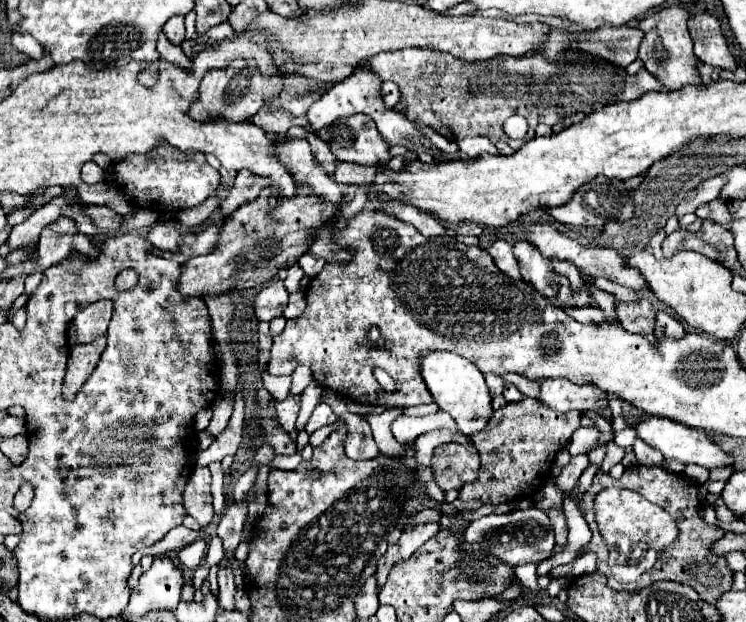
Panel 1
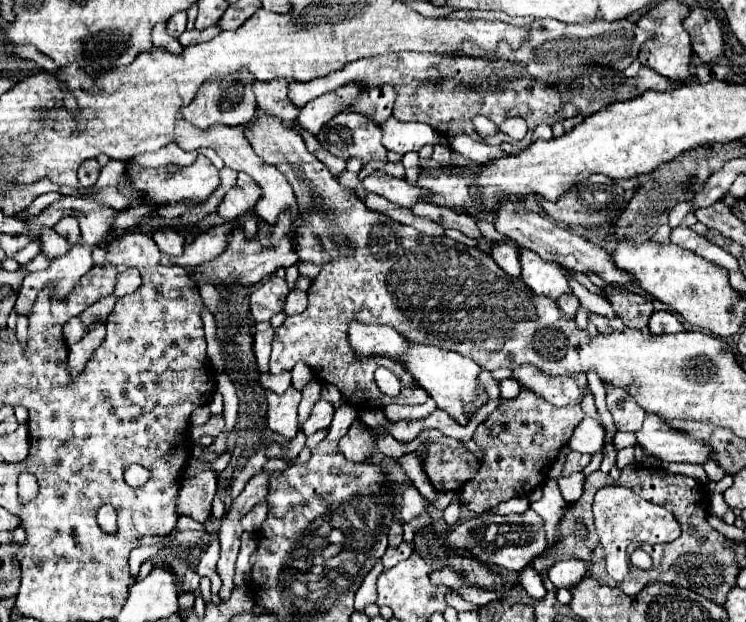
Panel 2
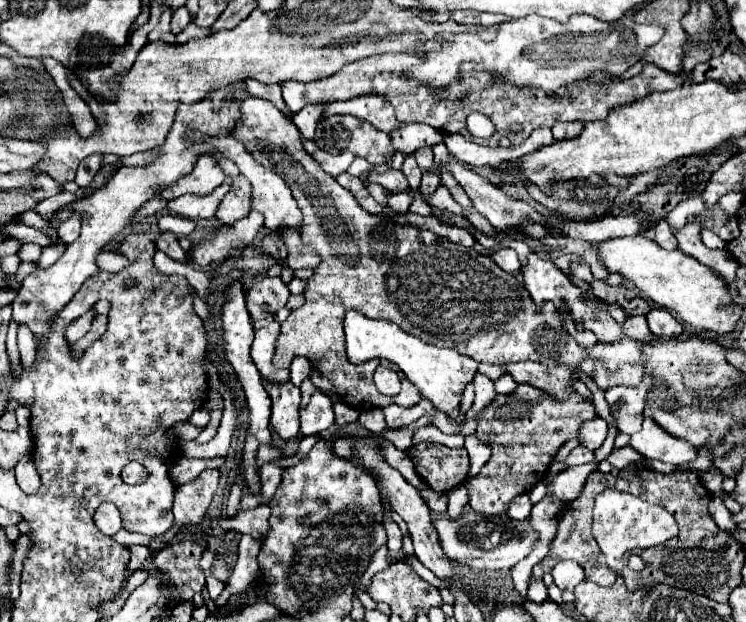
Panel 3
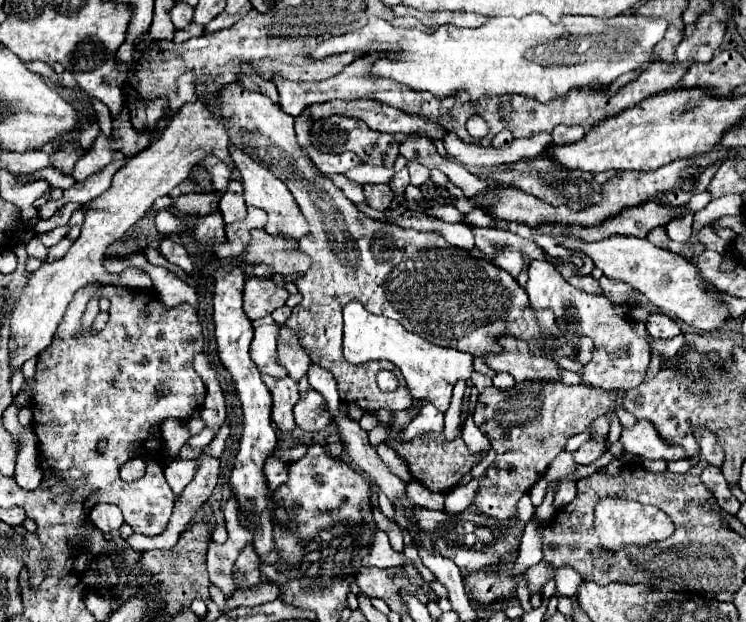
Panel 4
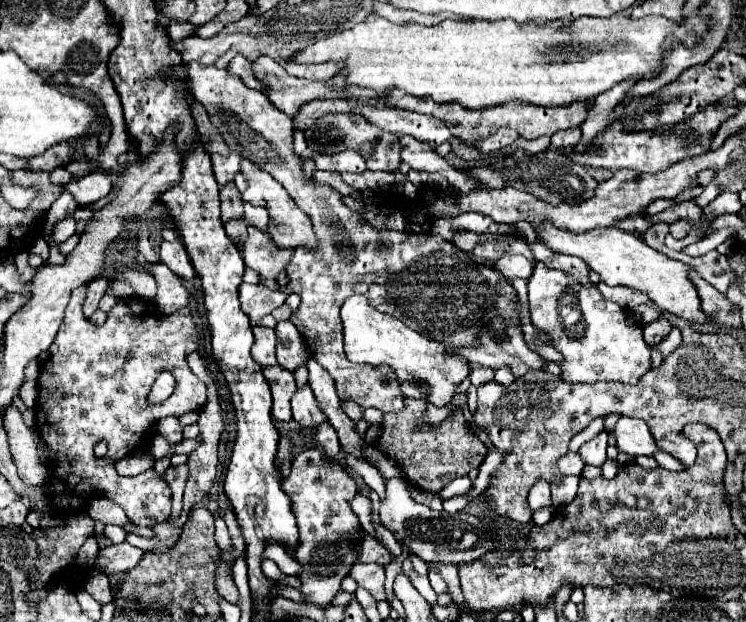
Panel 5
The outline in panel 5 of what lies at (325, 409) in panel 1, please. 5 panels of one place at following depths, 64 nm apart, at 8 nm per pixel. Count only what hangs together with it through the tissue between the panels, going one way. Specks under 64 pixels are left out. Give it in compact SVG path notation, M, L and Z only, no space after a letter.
M308 384L304 388L300 388L296 392L296 396L292 398L292 414L294 414L294 420L306 428L316 428L318 424L326 422L326 416L320 410Z

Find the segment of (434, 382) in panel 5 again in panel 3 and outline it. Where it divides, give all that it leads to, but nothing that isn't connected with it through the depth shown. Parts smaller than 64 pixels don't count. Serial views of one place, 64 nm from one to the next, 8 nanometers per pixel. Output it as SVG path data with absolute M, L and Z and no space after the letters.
M354 310L346 312L344 332L346 332L346 352L352 364L360 364L360 362L374 360L374 358L390 360L406 374L406 378L422 392L424 398L432 400L436 410L446 412L458 424L464 422L466 414L460 412L460 400L462 400L462 392L466 384L472 382L474 374L478 372L476 360L464 354L458 354L456 350L450 350L450 348L436 348L432 344L426 344L420 338L406 334L400 326L392 322L368 320L366 316L360 316Z

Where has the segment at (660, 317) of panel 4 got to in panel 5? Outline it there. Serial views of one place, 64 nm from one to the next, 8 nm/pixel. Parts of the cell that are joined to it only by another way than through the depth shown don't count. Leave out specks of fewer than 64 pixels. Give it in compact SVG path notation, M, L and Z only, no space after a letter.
M658 318L658 320L643 326L644 340L648 346L656 346L670 334L670 330L672 330L672 324L666 318Z

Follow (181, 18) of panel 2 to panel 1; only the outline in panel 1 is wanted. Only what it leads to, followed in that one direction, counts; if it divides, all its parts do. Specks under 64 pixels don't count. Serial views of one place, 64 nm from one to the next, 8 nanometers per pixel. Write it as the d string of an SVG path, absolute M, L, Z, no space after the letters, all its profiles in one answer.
M182 16L170 18L170 20L166 22L166 26L164 26L164 34L166 34L166 38L168 38L172 44L180 46L180 44L184 42L184 18L182 18Z

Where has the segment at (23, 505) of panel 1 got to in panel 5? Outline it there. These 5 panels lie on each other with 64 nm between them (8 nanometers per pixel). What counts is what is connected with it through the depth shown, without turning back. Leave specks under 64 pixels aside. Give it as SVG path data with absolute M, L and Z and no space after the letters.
M16 406L6 408L4 412L4 430L8 434L10 452L14 464L18 466L18 476L26 486L40 486L48 478L48 470L42 464L38 450L36 450L36 436L34 428L26 426L22 414Z

